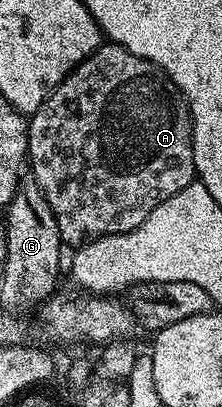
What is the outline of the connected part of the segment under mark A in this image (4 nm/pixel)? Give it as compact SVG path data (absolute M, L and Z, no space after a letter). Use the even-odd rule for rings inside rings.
M114 44L100 45L99 49L93 51L81 65L76 66L66 78L62 79L57 89L41 104L41 108L37 108L37 112L30 115L27 124L27 156L30 173L41 188L41 192L45 192L49 208L53 208L60 239L76 248L92 238L129 233L147 219L149 212L153 212L153 208L157 208L159 202L164 202L169 196L181 192L181 188L185 188L197 178L191 143L191 112L183 99L183 93L158 66L154 66L141 56L133 56L125 47Z

